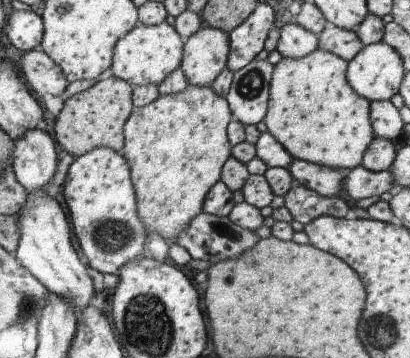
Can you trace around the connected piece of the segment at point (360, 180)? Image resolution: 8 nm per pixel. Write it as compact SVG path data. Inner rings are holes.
M361 165L347 171L343 188L352 200L360 200L392 191L394 187L392 180L394 180L392 168L382 172L374 172Z

